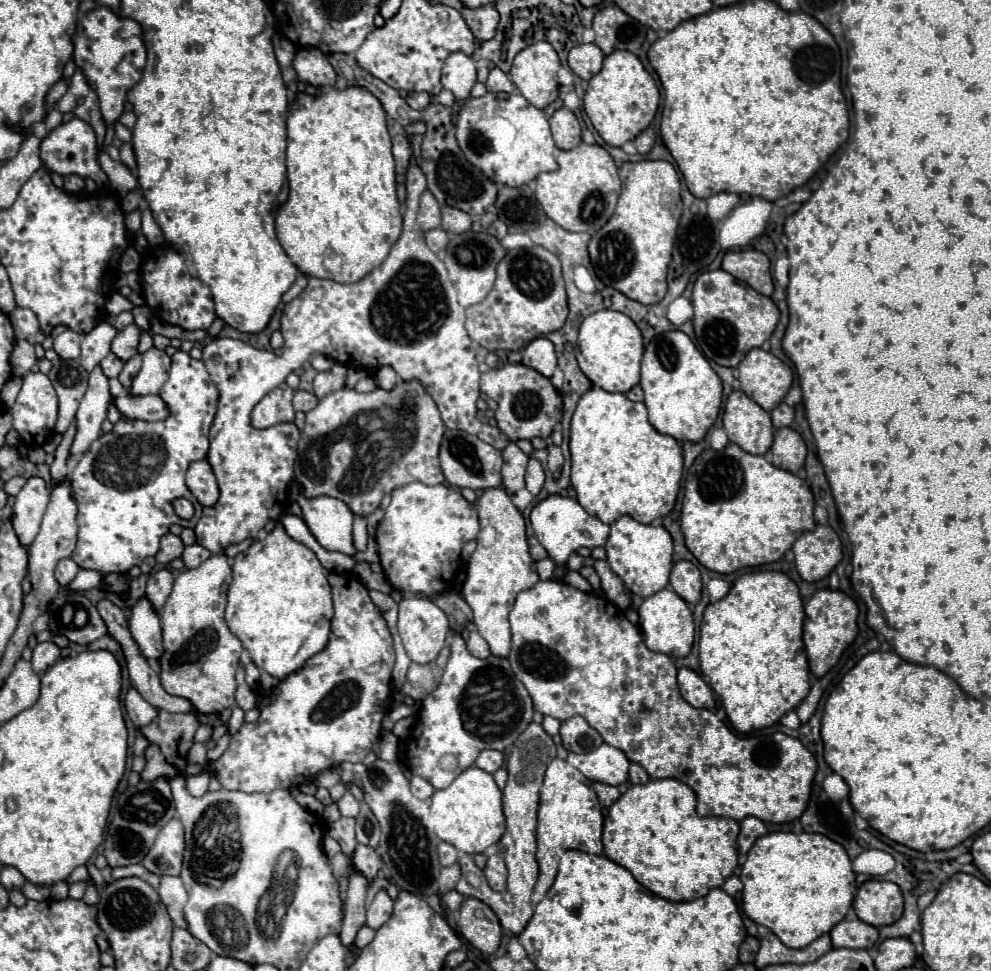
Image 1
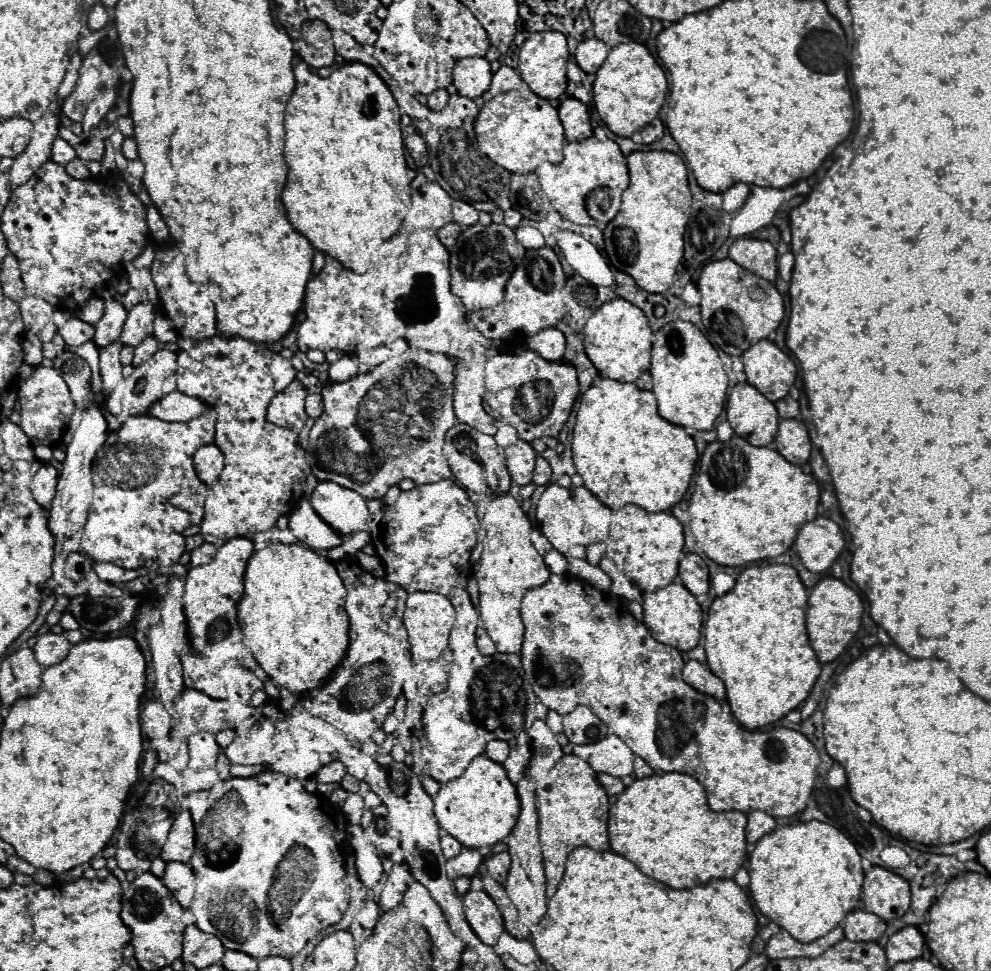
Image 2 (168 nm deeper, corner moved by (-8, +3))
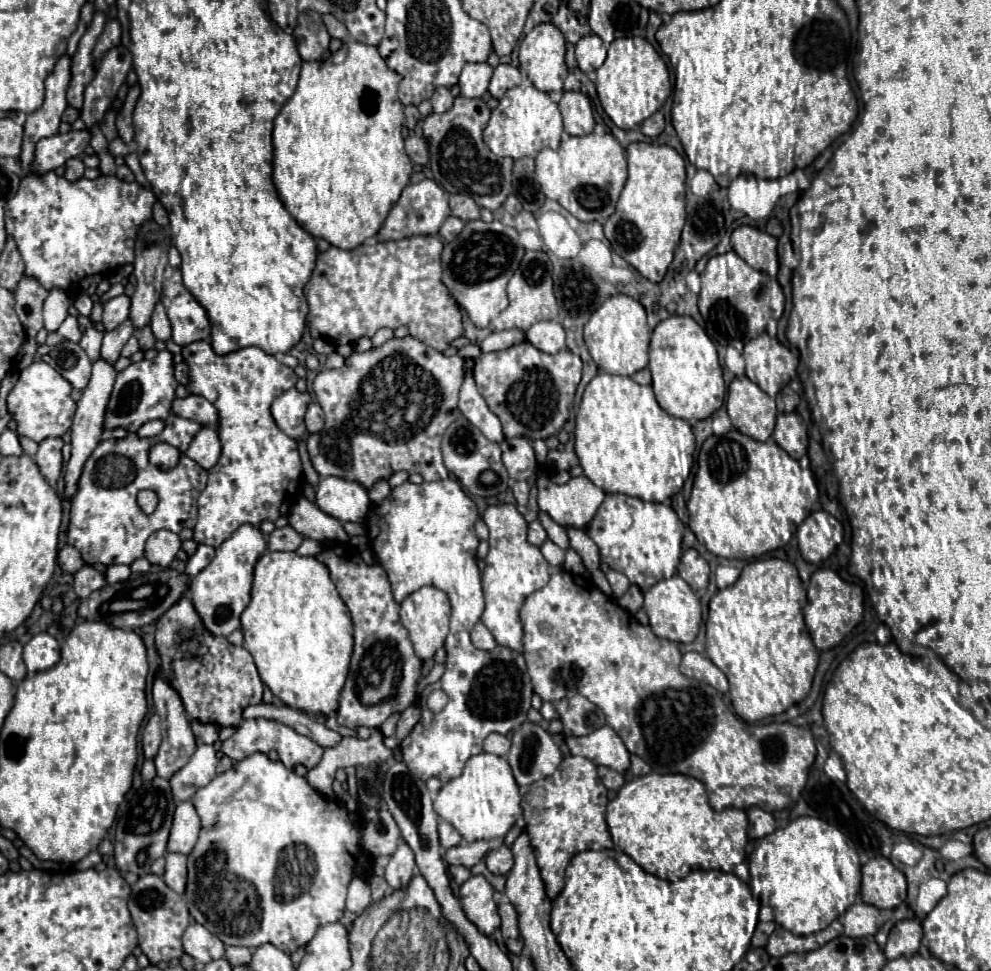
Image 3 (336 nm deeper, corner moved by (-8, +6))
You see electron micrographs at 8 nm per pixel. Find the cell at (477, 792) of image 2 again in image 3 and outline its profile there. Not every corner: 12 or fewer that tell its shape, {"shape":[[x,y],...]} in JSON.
{"shape":[[471,757],[433,805],[469,843],[521,817],[507,759]]}

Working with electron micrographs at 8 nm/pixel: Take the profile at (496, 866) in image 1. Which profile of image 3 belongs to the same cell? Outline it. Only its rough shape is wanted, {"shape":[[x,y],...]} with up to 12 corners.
{"shape":[[507,845],[487,853],[491,873],[507,875],[513,853]]}

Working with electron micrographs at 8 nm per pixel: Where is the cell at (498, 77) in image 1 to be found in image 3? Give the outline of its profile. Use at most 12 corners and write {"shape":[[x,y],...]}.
{"shape":[[495,67],[489,93],[501,99],[507,89],[521,85],[525,75],[517,67]]}

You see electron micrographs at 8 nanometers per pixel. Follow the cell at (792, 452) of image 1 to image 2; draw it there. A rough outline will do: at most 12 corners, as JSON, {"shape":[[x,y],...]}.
{"shape":[[783,419],[777,452],[791,464],[805,464],[811,441],[803,422]]}

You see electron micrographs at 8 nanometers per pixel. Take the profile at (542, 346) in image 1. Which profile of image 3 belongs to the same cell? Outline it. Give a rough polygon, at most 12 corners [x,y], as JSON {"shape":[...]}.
{"shape":[[557,321],[527,329],[527,341],[543,353],[565,349],[565,329]]}

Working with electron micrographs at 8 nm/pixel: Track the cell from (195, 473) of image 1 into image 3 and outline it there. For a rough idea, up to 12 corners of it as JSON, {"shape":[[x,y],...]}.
{"shape":[[201,427],[185,455],[211,469],[221,455],[217,429]]}

